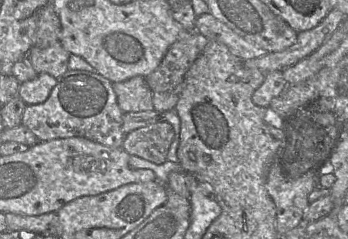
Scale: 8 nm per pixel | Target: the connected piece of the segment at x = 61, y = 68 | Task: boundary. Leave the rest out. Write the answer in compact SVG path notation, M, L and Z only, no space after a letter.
M58 42L46 48L34 46L26 59L38 74L47 73L58 79L69 70L70 55Z

